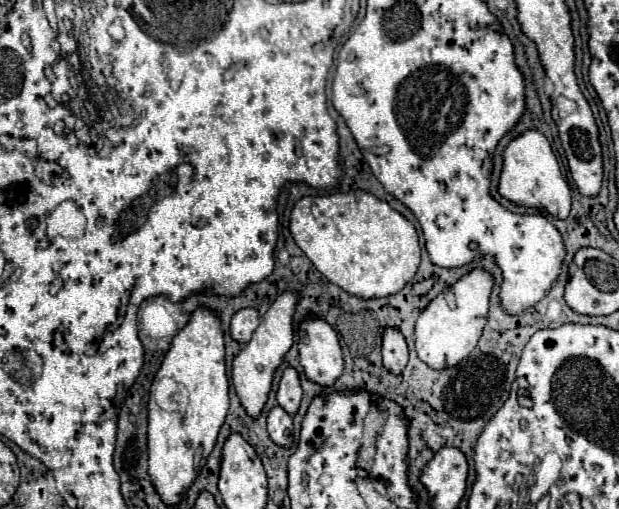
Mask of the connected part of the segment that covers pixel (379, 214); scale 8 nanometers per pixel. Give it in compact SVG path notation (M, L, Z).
M368 190L304 196L290 214L290 232L310 262L342 290L362 298L400 292L420 266L420 242L414 224Z

